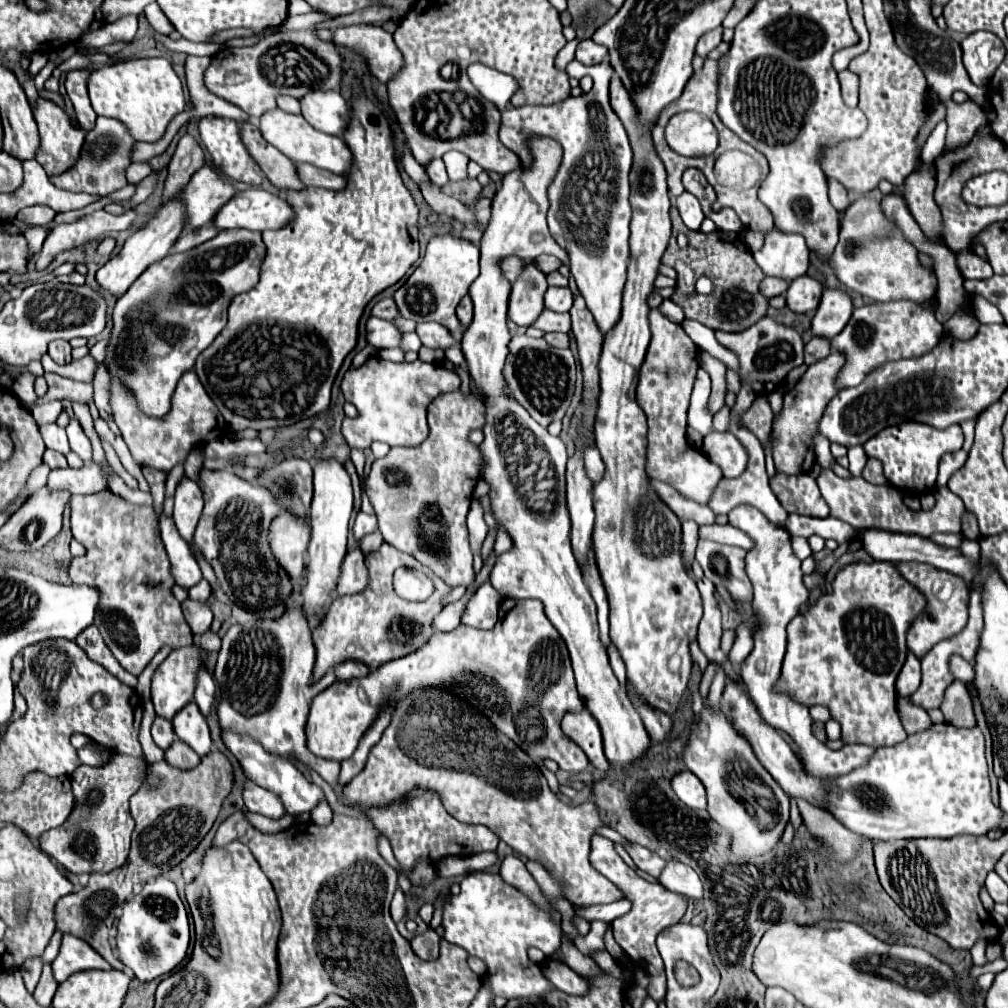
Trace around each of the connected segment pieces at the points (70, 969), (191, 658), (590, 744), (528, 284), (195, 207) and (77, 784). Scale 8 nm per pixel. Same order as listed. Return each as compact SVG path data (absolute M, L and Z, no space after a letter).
M63 935L61 951L53 961L53 975L57 983L63 983L69 975L85 969L111 969L111 965L83 939L75 935Z
M187 645L171 651L171 655L155 669L151 677L151 699L155 705L155 713L165 719L173 719L173 715L183 709L189 701L193 701L193 693L197 687L197 671L205 667L201 657L201 649L197 645Z
M587 707L583 711L565 715L561 729L571 741L575 741L585 751L591 767L595 767L601 773L609 771L609 761L603 751L603 735L599 723L595 721L595 717L589 713Z
M529 263L529 267L525 267L525 271L521 273L521 279L513 283L507 313L509 319L521 327L531 327L545 309L543 305L545 291L547 291L545 273L541 273L533 263Z
M201 167L187 187L181 193L185 211L185 227L189 231L195 231L197 227L213 223L217 211L235 195L233 185L223 179L221 173L217 173L211 167Z
M113 755L103 767L79 765L71 773L75 809L73 815L57 829L47 831L39 839L41 849L59 861L71 873L109 873L121 867L129 855L129 839L133 831L133 817L129 813L129 799L137 791L141 763L137 759Z

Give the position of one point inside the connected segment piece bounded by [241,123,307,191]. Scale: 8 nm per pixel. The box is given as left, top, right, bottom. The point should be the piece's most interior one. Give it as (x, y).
(280, 170)

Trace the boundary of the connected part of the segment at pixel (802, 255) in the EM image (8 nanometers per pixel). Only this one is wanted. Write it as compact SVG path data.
M771 229L771 231L765 231L763 249L753 253L753 257L757 265L765 271L765 275L793 281L807 273L809 253L811 251L803 235Z

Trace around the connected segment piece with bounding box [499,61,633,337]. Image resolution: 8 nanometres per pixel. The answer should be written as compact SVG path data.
M569 63L567 75L570 78L582 78L589 75L593 79L593 89L579 97L569 97L557 105L551 107L509 107L503 111L503 121L499 129L499 139L505 147L515 151L525 167L533 163L531 149L529 149L529 137L543 135L551 137L561 143L563 147L563 159L561 167L549 185L549 213L547 223L553 239L569 253L569 269L573 271L573 277L577 281L577 287L581 295L587 301L587 307L605 337L621 319L621 297L627 277L627 265L629 265L629 225L631 225L631 203L629 203L629 171L633 165L633 149L629 145L627 131L617 119L615 111L609 105L609 79L613 75L613 69L609 63L599 65L583 65L583 63Z

